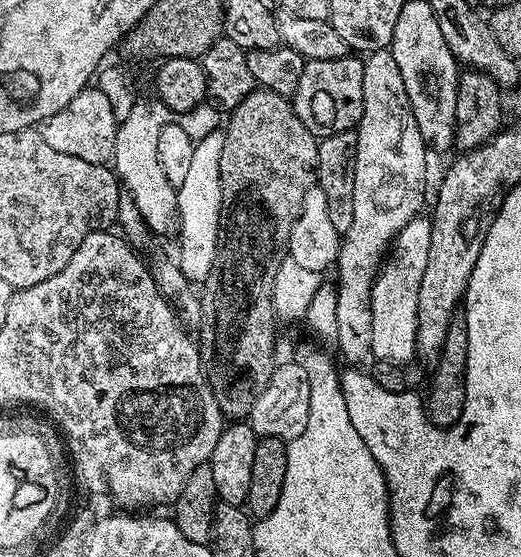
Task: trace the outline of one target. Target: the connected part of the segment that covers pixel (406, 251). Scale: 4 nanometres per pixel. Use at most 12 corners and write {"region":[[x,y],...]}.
{"region":[[430,221],[400,230],[372,286],[372,357],[416,356]]}

